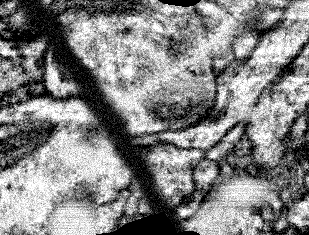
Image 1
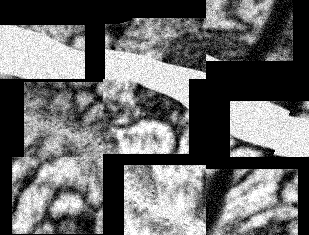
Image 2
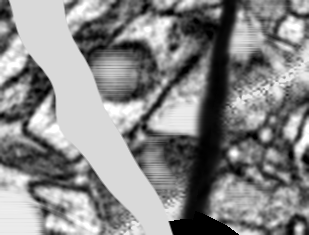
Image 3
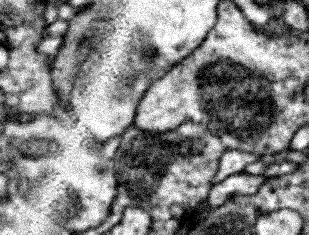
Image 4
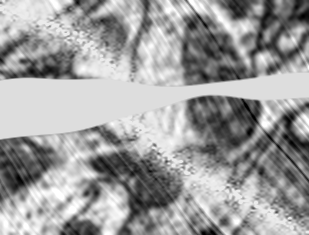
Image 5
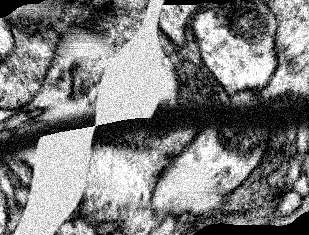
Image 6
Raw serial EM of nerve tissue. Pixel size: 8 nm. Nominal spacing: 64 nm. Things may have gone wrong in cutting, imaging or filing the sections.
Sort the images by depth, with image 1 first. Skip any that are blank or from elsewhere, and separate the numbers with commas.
1, 5, 2, 3, 6, 4

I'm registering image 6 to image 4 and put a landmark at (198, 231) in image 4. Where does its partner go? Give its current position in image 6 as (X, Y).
(78, 14)

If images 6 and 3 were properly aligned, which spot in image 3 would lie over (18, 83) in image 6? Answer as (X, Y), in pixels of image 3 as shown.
(237, 202)

